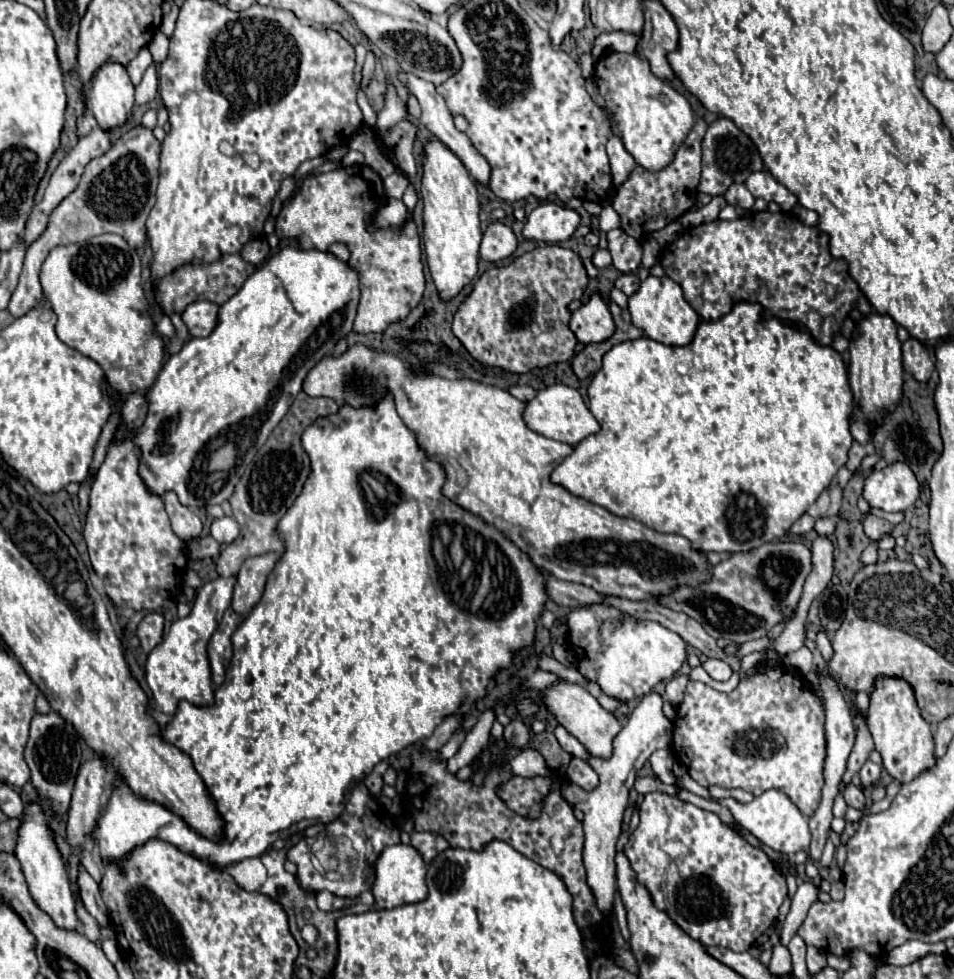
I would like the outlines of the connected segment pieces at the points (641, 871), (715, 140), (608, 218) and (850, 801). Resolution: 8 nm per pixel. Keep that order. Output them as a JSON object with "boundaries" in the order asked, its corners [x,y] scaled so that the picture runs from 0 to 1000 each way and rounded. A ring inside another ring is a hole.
{"boundaries":[[[[678,811],[670,825],[670,834],[672,840],[659,854],[653,870],[659,876],[661,887],[668,891],[668,899],[680,909],[684,923],[699,932],[701,938],[708,940],[710,946],[726,960],[739,966],[760,966],[764,970],[781,972],[808,946],[825,915],[825,901],[819,889],[804,876],[802,870],[785,864],[773,850],[760,844],[752,831],[714,819],[701,811]],[[703,856],[720,862],[722,870],[708,878],[699,878],[699,872],[691,864]]],[[[752,121],[747,127],[743,127],[735,149],[737,149],[737,178],[733,194],[739,198],[758,200],[766,188],[781,186],[789,176],[796,176],[800,172],[800,163],[787,141],[781,135],[777,135],[764,121]]],[[[640,208],[632,210],[632,217],[630,217],[630,221],[628,221],[628,233],[630,233],[632,237],[638,237],[638,235],[643,235],[643,233],[649,233],[649,221],[647,221],[647,217],[640,212]]],[[[886,801],[884,807],[882,807],[888,823],[894,823],[894,825],[900,825],[900,827],[907,827],[907,813],[905,809],[896,803],[896,801]]]]}

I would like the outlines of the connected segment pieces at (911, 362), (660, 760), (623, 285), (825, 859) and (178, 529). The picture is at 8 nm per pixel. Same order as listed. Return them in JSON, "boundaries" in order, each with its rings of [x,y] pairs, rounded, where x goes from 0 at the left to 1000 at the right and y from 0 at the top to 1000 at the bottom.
{"boundaries":[[[[953,345],[947,351],[947,376],[959,388],[972,390],[976,386],[976,380],[980,376],[980,370],[976,366],[976,360],[963,347]]],[[[689,766],[689,768],[684,768],[684,770],[682,770],[682,774],[680,774],[680,778],[682,778],[682,782],[684,782],[687,793],[689,793],[695,801],[716,805],[716,803],[710,799],[708,791],[703,789],[703,780],[701,780],[701,766]]],[[[651,280],[645,288],[645,292],[655,300],[655,302],[664,302],[670,296],[670,284],[666,280]]],[[[870,857],[866,859],[861,877],[858,879],[858,885],[863,887],[868,887],[871,885],[874,878],[874,873],[875,873],[876,865],[872,861]]],[[[175,503],[171,507],[171,513],[173,513],[173,521],[177,525],[177,531],[179,531],[179,539],[192,554],[198,554],[198,552],[211,547],[213,535],[209,531],[209,527],[204,523],[200,523],[196,517],[190,517],[181,503]]]]}

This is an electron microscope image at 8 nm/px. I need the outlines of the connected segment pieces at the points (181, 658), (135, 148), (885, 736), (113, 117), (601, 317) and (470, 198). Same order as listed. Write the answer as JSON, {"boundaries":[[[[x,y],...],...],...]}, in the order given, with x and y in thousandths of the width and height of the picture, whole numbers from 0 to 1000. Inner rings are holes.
{"boundaries":[[[[248,588],[225,590],[209,601],[202,623],[196,631],[188,631],[179,637],[177,648],[169,658],[160,662],[152,678],[152,695],[160,709],[160,721],[173,729],[181,729],[188,715],[198,715],[204,721],[221,721],[223,719],[223,697],[217,674],[217,656],[232,635],[238,619],[242,619],[244,601],[248,597]]],[[[146,129],[135,133],[131,139],[127,139],[121,149],[110,155],[108,159],[95,163],[85,180],[83,190],[79,196],[74,196],[53,219],[51,231],[43,239],[41,245],[37,245],[28,257],[24,276],[20,282],[20,290],[9,306],[9,319],[14,325],[24,323],[30,315],[39,313],[45,306],[43,290],[41,290],[41,276],[49,259],[66,249],[77,247],[89,247],[91,243],[97,243],[102,239],[121,237],[129,241],[135,251],[148,253],[154,245],[152,227],[156,223],[156,217],[162,208],[162,194],[165,194],[165,182],[167,182],[167,143],[160,139],[158,133]]],[[[923,693],[919,695],[919,705],[913,709],[913,721],[909,731],[911,748],[917,756],[917,766],[926,774],[928,787],[936,793],[938,799],[955,799],[965,793],[970,787],[980,782],[980,754],[978,742],[972,740],[959,719],[957,705],[944,693]]],[[[123,65],[106,67],[106,72],[102,72],[102,76],[97,78],[95,94],[91,94],[91,112],[97,114],[104,131],[121,133],[129,129],[137,121],[139,108],[142,108],[142,98],[139,98],[139,86],[135,82],[133,72]]],[[[632,306],[613,308],[607,317],[601,319],[596,333],[605,343],[607,351],[634,349],[645,337],[643,325]]],[[[452,145],[445,151],[441,202],[443,202],[443,227],[445,227],[443,241],[445,241],[448,272],[458,292],[460,306],[464,311],[471,311],[500,282],[502,249],[504,249],[504,233],[502,233],[504,208],[502,208],[500,190],[496,188],[490,172],[462,145]]]]}

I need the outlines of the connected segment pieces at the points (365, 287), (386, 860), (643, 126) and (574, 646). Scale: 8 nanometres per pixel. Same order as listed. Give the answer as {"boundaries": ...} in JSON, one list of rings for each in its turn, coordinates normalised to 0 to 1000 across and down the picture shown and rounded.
{"boundaries":[[[[372,168],[320,182],[288,225],[288,239],[309,245],[318,255],[343,255],[351,247],[360,247],[366,253],[368,264],[364,270],[376,280],[378,288],[378,304],[370,331],[370,337],[376,341],[401,339],[408,331],[425,327],[441,308],[445,296],[437,229],[429,225],[420,231],[389,235],[391,221],[404,208],[401,182],[387,170]]],[[[414,862],[406,864],[399,874],[395,876],[395,897],[391,901],[391,915],[393,915],[393,925],[397,930],[410,930],[422,923],[435,923],[443,921],[450,913],[450,907],[445,903],[448,895],[448,885],[441,876],[441,872],[427,862]]],[[[640,53],[630,59],[624,67],[624,86],[643,114],[655,151],[664,157],[668,168],[682,176],[697,172],[726,131],[722,104],[699,84],[687,80],[680,72],[680,63],[668,55]]],[[[619,617],[619,619],[609,619],[599,623],[599,664],[603,666],[605,682],[609,684],[611,693],[615,697],[626,699],[636,711],[643,711],[651,717],[661,717],[678,707],[684,705],[684,701],[693,695],[703,695],[716,680],[720,672],[718,664],[718,654],[693,639],[691,635],[684,633],[668,633],[649,621],[636,619],[636,617]]]]}

